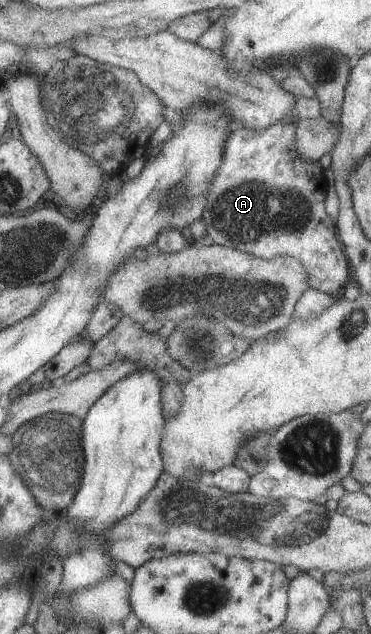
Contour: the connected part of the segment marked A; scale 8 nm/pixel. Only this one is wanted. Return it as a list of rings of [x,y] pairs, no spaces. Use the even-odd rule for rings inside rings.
[[[298,116],[273,123],[264,129],[241,128],[230,132],[223,144],[222,161],[211,179],[206,207],[200,221],[214,244],[234,248],[269,260],[279,255],[296,258],[305,269],[310,288],[337,297],[347,284],[349,265],[337,237],[335,221],[324,210],[326,179],[318,160],[305,160],[295,150]]]

